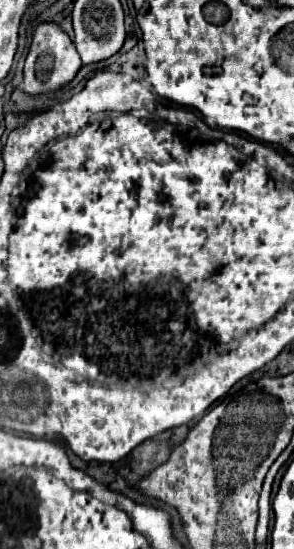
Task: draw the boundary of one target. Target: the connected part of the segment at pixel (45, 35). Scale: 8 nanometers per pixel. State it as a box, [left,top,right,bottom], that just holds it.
[21,23,81,97]

